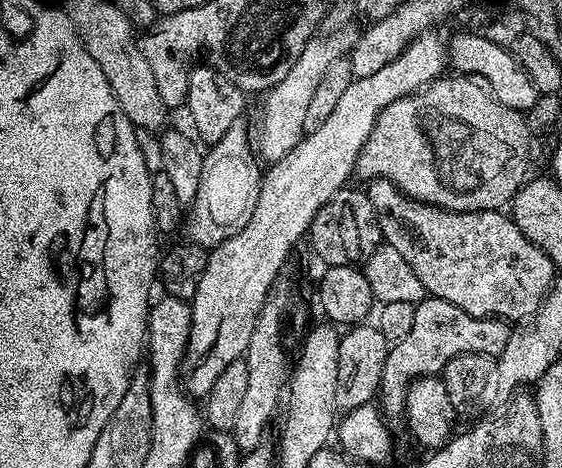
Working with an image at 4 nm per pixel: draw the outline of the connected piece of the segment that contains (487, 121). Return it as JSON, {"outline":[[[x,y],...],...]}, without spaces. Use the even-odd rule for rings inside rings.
{"outline":[[[442,75],[436,81],[432,81],[430,85],[426,85],[424,89],[417,90],[416,93],[395,99],[383,112],[377,116],[375,127],[371,131],[371,135],[367,135],[367,143],[363,143],[363,149],[359,151],[357,165],[355,168],[356,176],[362,177],[365,183],[384,179],[395,183],[395,187],[399,187],[407,194],[408,197],[414,197],[417,201],[422,201],[428,205],[438,205],[440,209],[450,209],[451,211],[479,211],[485,209],[504,210],[513,200],[518,189],[525,184],[527,174],[529,172],[529,140],[531,134],[525,115],[522,110],[512,109],[503,103],[499,103],[496,97],[489,92],[484,84],[478,83],[469,75]]]}

